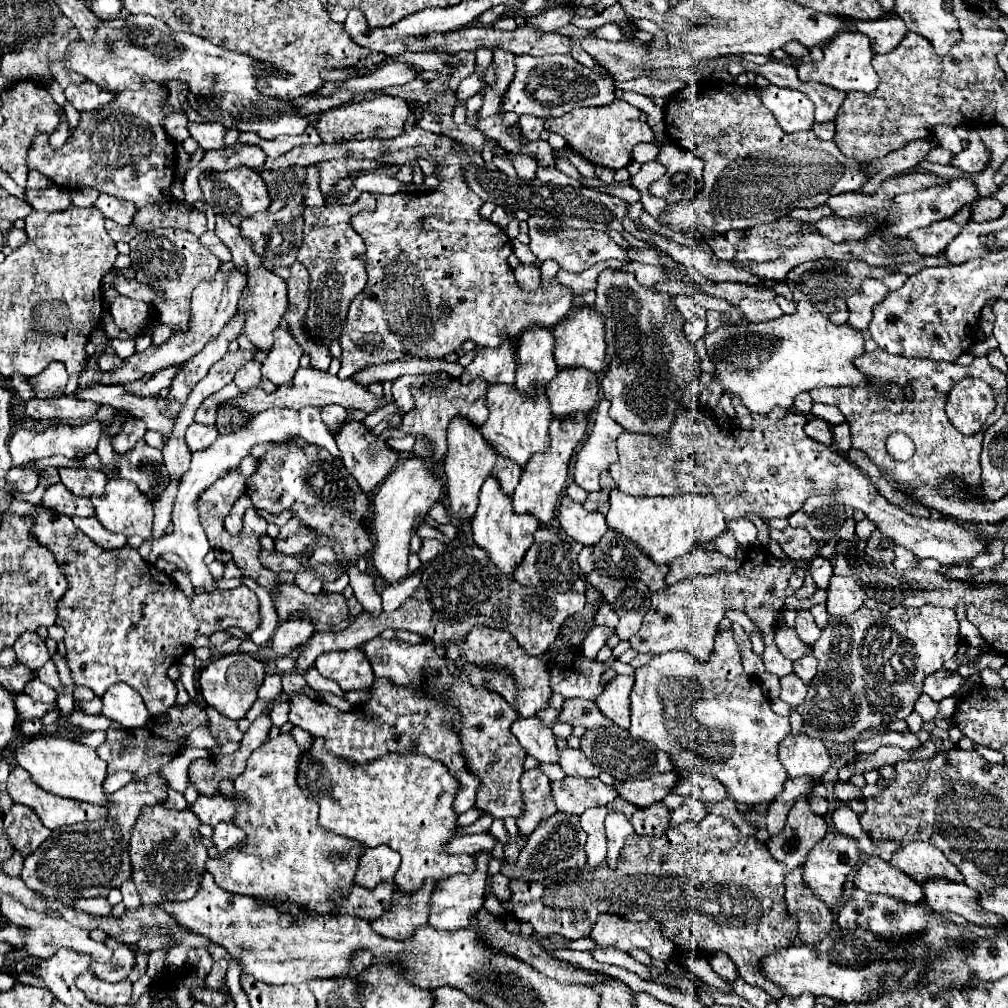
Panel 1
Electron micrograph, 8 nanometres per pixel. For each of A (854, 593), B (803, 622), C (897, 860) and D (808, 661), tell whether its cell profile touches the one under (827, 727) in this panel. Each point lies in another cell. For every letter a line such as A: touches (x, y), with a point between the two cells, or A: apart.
A: touches (846, 615)
B: touches (818, 637)
C: apart
D: touches (816, 667)

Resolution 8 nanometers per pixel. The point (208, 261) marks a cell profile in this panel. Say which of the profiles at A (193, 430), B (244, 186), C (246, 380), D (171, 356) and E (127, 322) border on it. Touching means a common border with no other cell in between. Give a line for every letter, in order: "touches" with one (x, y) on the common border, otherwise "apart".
A: apart
B: apart
C: apart
D: touches (190, 303)
E: touches (153, 309)

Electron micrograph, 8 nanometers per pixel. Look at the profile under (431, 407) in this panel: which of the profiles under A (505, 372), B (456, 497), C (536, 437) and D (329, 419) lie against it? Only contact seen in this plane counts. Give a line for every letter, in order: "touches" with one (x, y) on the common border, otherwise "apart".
A: touches (474, 379)
B: touches (446, 433)
C: touches (487, 408)
D: apart

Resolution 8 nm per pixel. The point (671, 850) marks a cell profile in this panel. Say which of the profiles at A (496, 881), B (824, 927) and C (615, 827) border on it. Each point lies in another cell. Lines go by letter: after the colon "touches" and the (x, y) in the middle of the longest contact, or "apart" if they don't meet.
A: touches (510, 892)
B: touches (785, 905)
C: touches (620, 854)

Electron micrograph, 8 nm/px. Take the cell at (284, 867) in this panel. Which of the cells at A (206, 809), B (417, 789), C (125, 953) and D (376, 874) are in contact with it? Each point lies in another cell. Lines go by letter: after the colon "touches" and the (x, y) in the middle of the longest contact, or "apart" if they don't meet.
A: touches (236, 809)
B: touches (318, 810)
C: apart
D: touches (357, 867)

